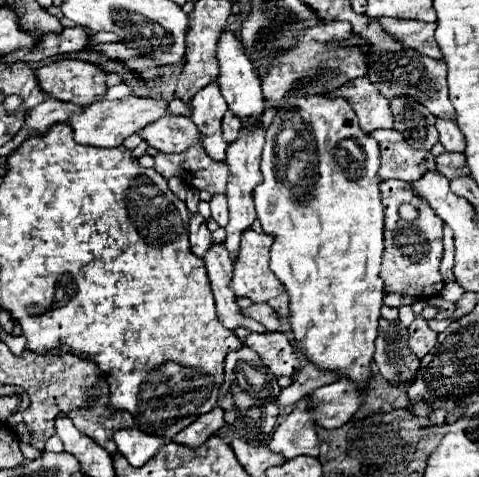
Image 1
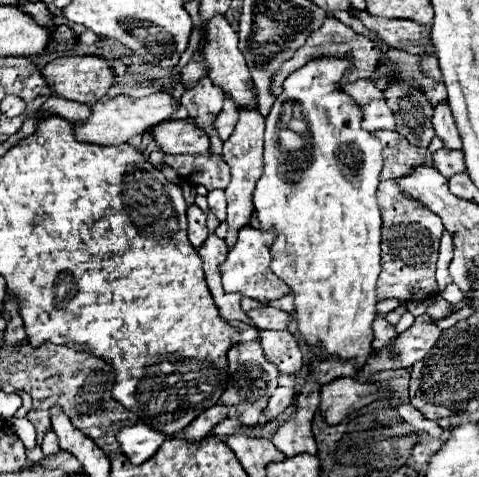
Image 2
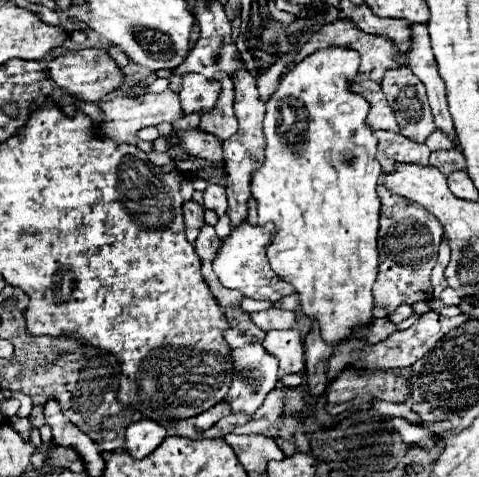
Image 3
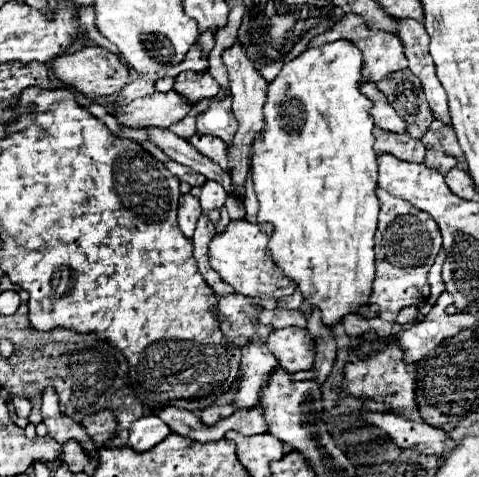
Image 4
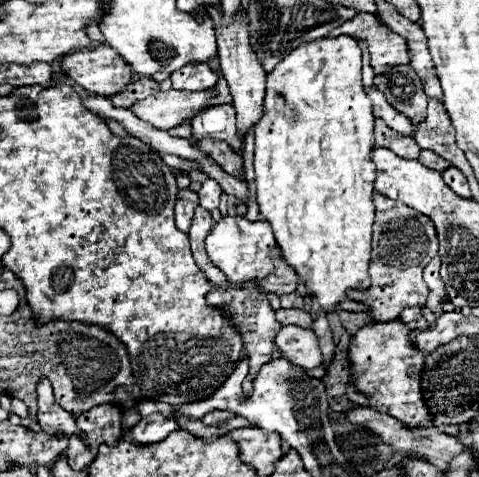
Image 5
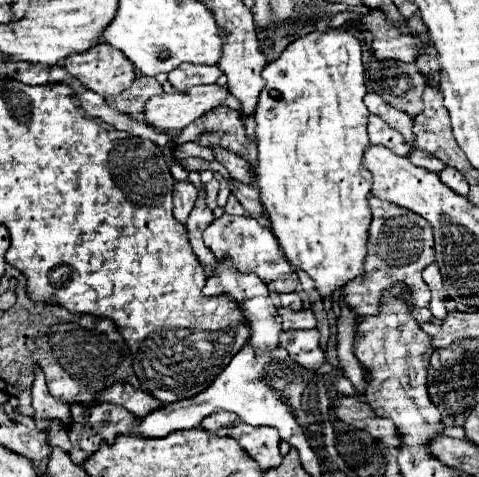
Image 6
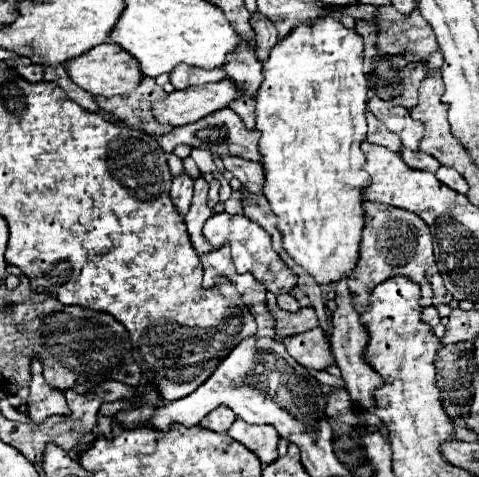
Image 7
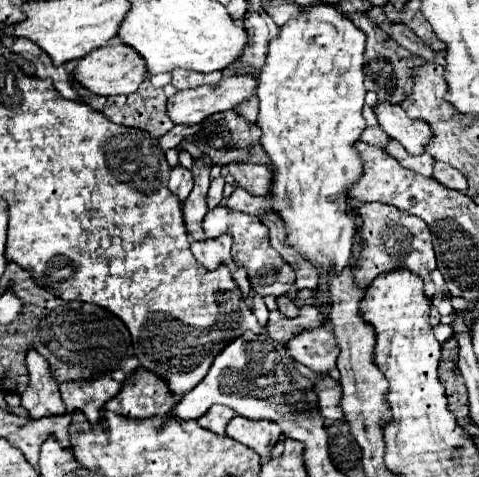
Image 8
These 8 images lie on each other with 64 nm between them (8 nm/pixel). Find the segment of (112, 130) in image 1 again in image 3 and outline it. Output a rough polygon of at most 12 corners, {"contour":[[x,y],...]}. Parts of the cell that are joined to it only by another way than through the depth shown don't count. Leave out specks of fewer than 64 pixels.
{"contour":[[172,90],[100,102],[96,136],[134,142],[184,116]]}

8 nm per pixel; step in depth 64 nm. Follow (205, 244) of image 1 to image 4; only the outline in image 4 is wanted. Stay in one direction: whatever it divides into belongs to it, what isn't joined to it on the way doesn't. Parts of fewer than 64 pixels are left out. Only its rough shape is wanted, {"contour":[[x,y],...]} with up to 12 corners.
{"contour":[[180,196],[178,224],[188,240],[202,214],[198,198]]}

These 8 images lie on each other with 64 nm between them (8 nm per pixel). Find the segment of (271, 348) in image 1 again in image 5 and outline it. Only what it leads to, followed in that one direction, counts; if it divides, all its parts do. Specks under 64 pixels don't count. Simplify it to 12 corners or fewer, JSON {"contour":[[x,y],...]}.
{"contour":[[282,326],[274,342],[290,364],[322,364],[312,330]]}

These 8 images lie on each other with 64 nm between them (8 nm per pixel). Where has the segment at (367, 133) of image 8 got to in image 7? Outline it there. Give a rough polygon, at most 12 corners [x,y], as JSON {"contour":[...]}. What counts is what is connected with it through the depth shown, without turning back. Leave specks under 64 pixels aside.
{"contour":[[370,112],[368,142],[380,144],[392,152],[404,148],[400,138],[390,132]]}

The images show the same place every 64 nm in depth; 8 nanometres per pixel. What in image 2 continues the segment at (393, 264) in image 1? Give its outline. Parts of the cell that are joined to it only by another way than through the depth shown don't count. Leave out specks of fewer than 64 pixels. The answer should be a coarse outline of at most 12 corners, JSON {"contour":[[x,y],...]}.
{"contour":[[382,180],[378,300],[436,296],[442,220]]}

